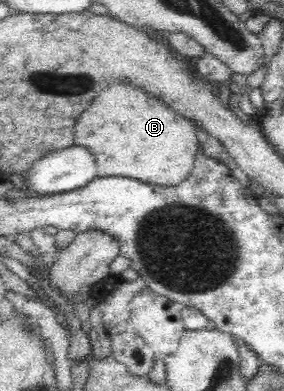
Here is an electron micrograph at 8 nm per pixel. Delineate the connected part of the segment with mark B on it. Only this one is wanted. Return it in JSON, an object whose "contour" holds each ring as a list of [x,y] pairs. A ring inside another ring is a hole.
{"contour":[[[116,81],[106,85],[106,89],[92,99],[92,103],[78,117],[73,135],[74,146],[84,147],[94,157],[97,176],[125,176],[146,184],[174,186],[186,180],[192,172],[194,157],[200,149],[197,131],[194,123],[155,95],[146,93],[139,85]]]}

